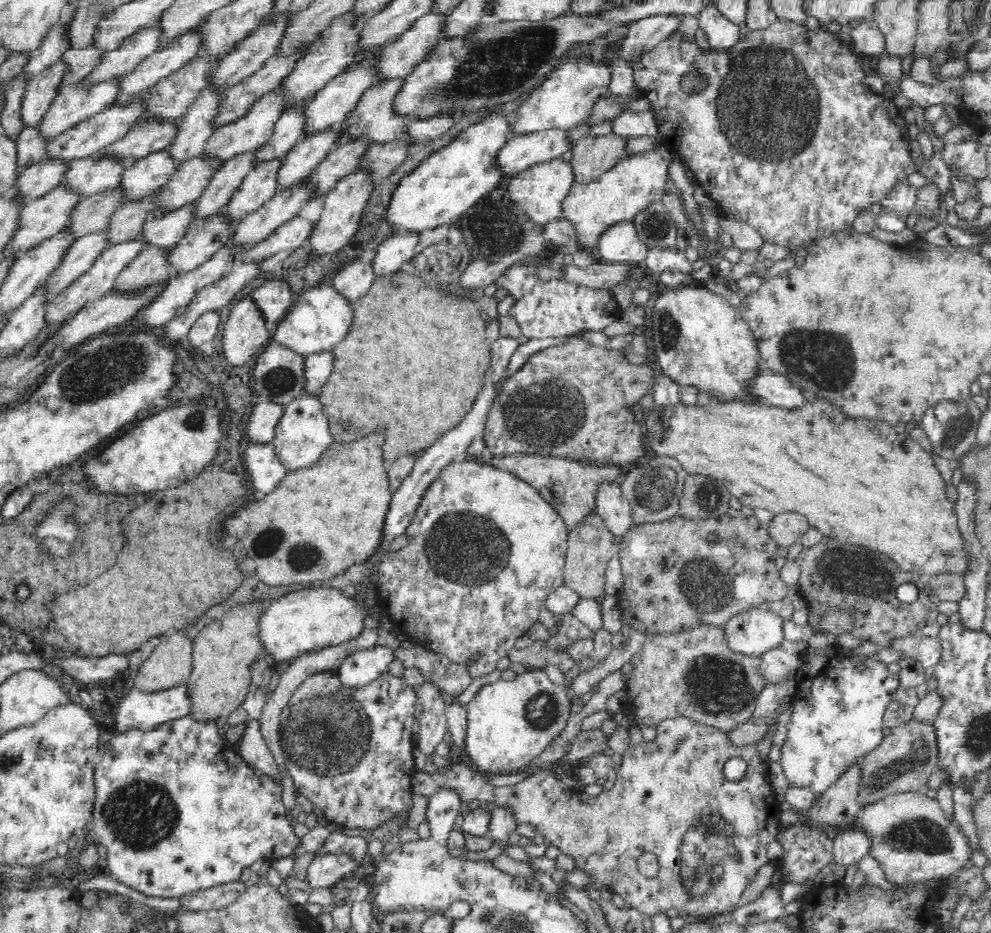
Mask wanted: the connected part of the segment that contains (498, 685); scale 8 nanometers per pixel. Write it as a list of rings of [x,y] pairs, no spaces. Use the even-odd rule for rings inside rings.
[[[543,669],[505,675],[479,689],[466,704],[466,759],[486,774],[508,774],[530,766],[566,728],[572,703],[565,685],[554,684]]]

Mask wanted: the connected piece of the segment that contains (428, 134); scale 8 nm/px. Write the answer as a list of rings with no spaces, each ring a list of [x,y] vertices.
[[[438,111],[423,119],[410,120],[408,139],[412,144],[427,144],[441,134],[446,134],[454,125],[454,111]]]

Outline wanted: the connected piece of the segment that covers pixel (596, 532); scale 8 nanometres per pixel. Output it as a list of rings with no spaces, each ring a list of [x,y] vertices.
[[[596,514],[588,516],[578,528],[568,535],[567,555],[563,570],[563,584],[571,588],[580,599],[596,599],[604,595],[604,577],[608,561],[614,555],[616,546],[604,521]]]

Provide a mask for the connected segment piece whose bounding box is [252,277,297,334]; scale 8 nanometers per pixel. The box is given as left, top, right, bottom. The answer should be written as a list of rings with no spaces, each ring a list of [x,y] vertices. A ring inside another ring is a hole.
[[[269,278],[253,293],[256,305],[264,313],[264,319],[268,322],[268,331],[275,334],[278,324],[286,318],[289,308],[295,303],[296,295],[292,292],[292,286],[283,279]]]

